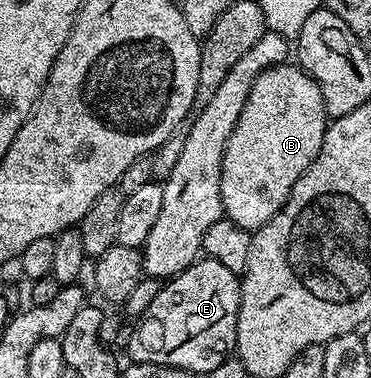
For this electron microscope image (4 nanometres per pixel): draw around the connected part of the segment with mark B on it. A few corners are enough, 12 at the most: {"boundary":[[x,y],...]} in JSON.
{"boundary":[[259,73],[223,153],[224,218],[267,225],[315,161],[323,93]]}

